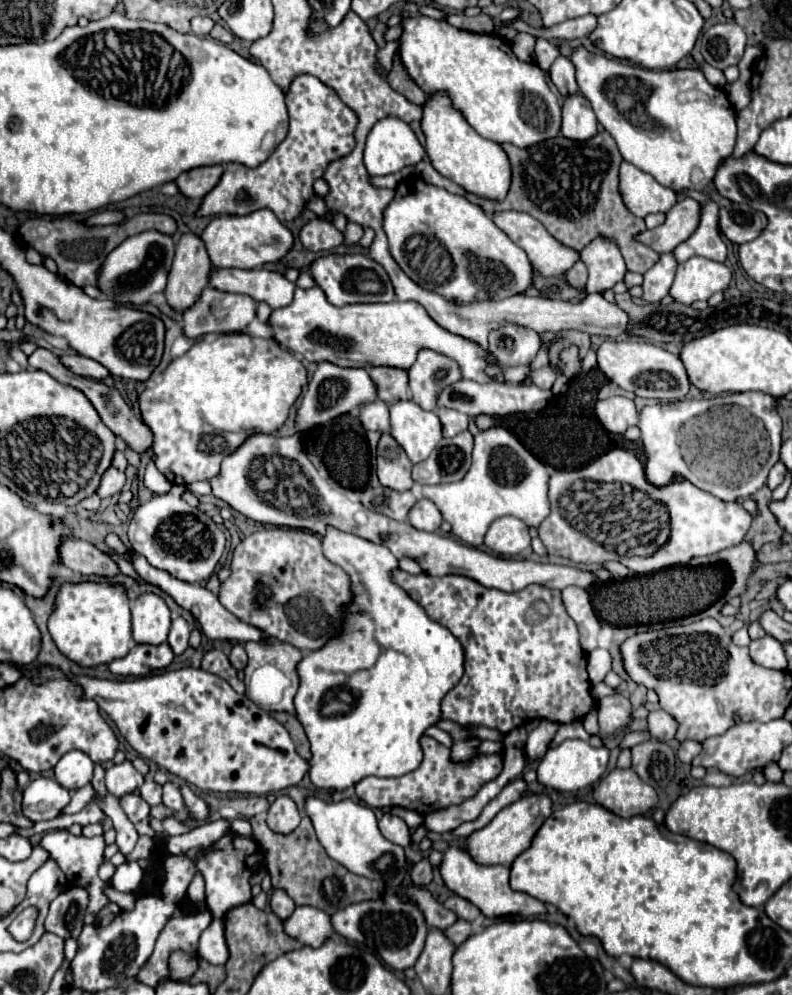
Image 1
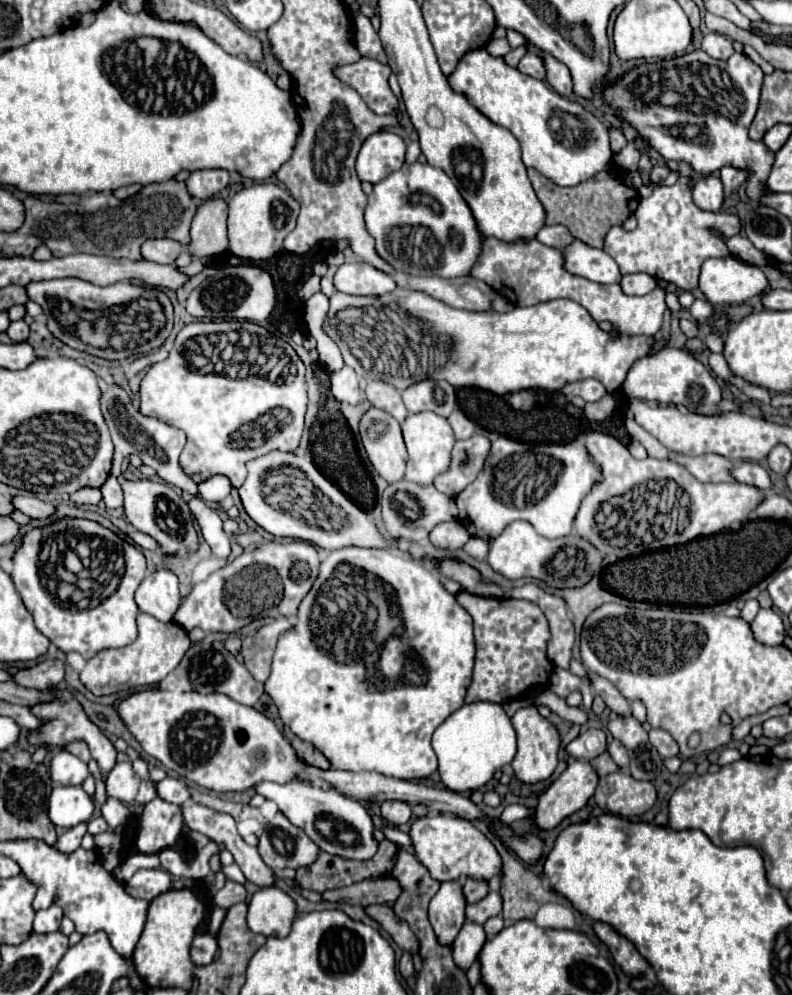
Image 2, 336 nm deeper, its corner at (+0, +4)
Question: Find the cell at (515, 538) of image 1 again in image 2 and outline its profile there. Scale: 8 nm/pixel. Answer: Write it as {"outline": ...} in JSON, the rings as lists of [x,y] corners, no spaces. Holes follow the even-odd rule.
{"outline":[[[516,520],[498,538],[490,542],[488,564],[506,580],[536,578],[548,584],[550,588],[580,588],[588,584],[594,572],[602,566],[602,556],[590,540],[578,534],[548,540],[540,536],[530,522]]]}

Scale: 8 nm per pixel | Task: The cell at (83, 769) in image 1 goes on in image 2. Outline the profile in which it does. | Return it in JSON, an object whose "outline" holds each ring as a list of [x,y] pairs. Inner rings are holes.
{"outline":[[[68,750],[56,752],[50,762],[50,776],[54,782],[62,786],[82,784],[88,778],[88,774],[90,774],[88,766]]]}

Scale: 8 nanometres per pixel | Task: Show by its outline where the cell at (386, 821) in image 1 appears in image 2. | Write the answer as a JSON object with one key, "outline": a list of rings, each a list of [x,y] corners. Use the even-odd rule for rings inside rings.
{"outline":[[[384,802],[382,804],[382,816],[386,822],[390,822],[394,826],[402,826],[410,820],[412,810],[406,802]]]}

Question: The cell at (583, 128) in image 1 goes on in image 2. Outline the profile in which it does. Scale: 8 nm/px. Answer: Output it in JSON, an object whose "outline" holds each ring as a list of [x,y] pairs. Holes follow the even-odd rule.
{"outline":[[[526,44],[528,52],[534,52],[536,56],[540,56],[544,60],[544,66],[546,66],[546,80],[548,84],[562,96],[572,96],[572,78],[570,78],[570,70],[560,62],[556,60],[552,54],[536,48],[534,44]]]}

